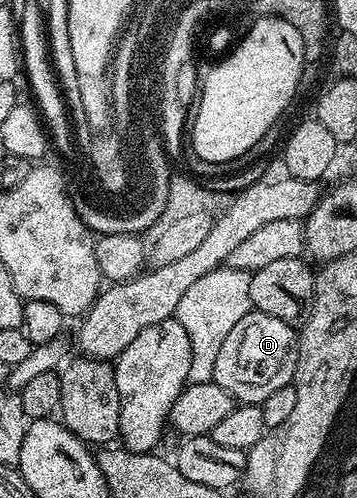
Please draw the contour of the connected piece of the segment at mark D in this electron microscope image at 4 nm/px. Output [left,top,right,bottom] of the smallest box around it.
[213,309,299,404]

